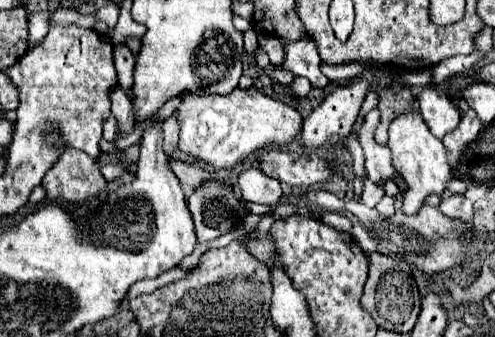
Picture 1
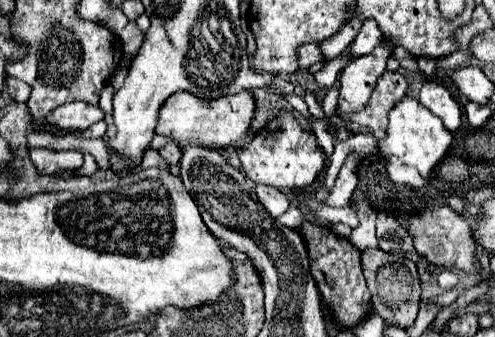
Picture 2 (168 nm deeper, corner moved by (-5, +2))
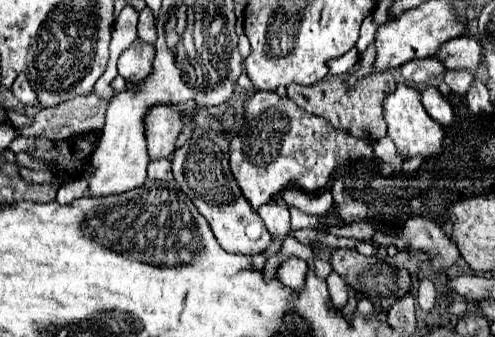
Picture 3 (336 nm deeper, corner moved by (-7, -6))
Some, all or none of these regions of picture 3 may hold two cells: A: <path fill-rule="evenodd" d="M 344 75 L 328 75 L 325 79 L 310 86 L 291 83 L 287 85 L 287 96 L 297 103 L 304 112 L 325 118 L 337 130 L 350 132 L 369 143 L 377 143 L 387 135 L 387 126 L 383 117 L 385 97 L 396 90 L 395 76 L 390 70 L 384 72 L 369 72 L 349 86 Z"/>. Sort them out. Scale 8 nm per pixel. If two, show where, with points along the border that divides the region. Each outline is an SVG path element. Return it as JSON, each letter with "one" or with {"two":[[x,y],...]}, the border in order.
{"A":"one"}

